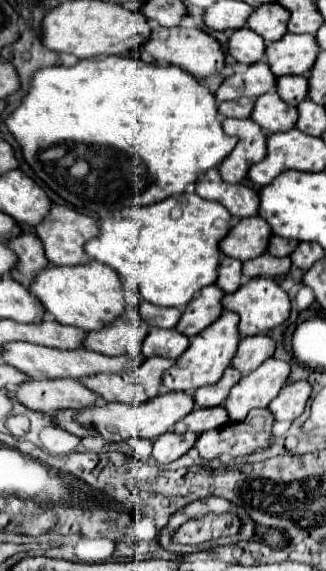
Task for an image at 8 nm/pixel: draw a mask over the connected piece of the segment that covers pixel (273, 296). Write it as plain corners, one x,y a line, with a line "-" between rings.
252,278
242,284
238,292
224,296
224,308
240,314
240,336
258,336
268,334
268,330
284,324
290,316
292,304
288,292
284,292
272,278

